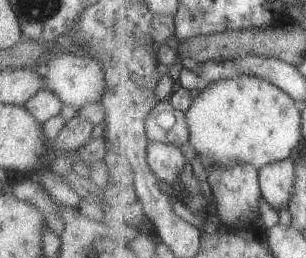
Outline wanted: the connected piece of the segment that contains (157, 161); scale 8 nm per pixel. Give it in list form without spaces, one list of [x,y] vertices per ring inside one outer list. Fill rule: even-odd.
[[[151,142],[149,145],[149,162],[156,175],[169,184],[181,179],[181,172],[186,167],[186,155],[182,149],[166,142]]]

